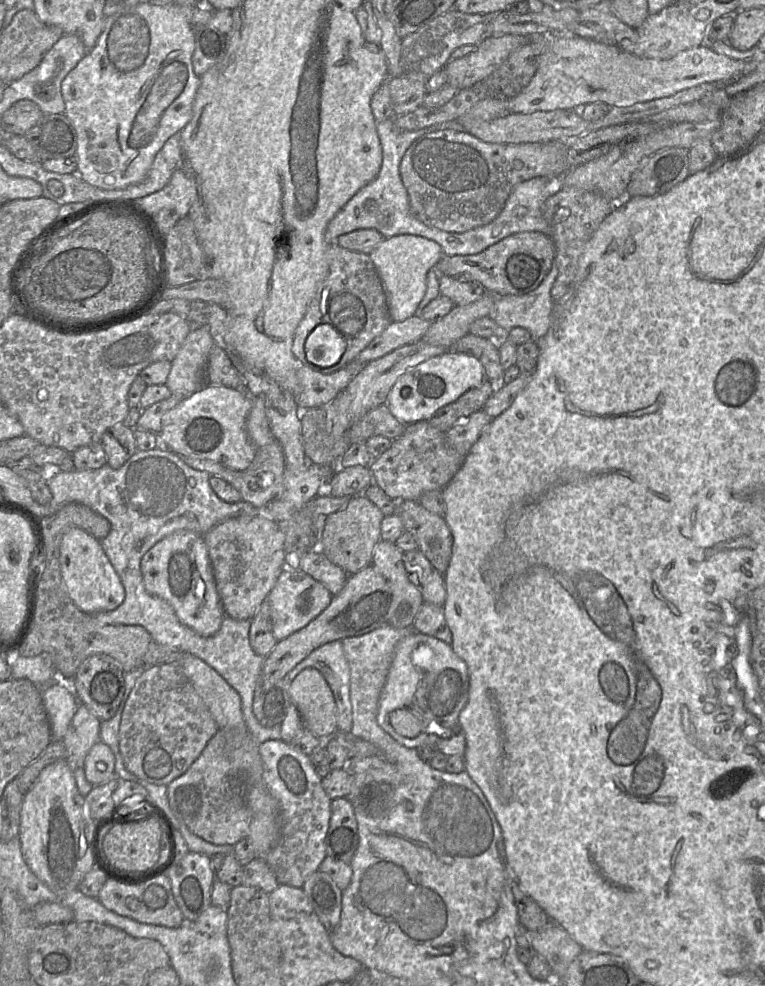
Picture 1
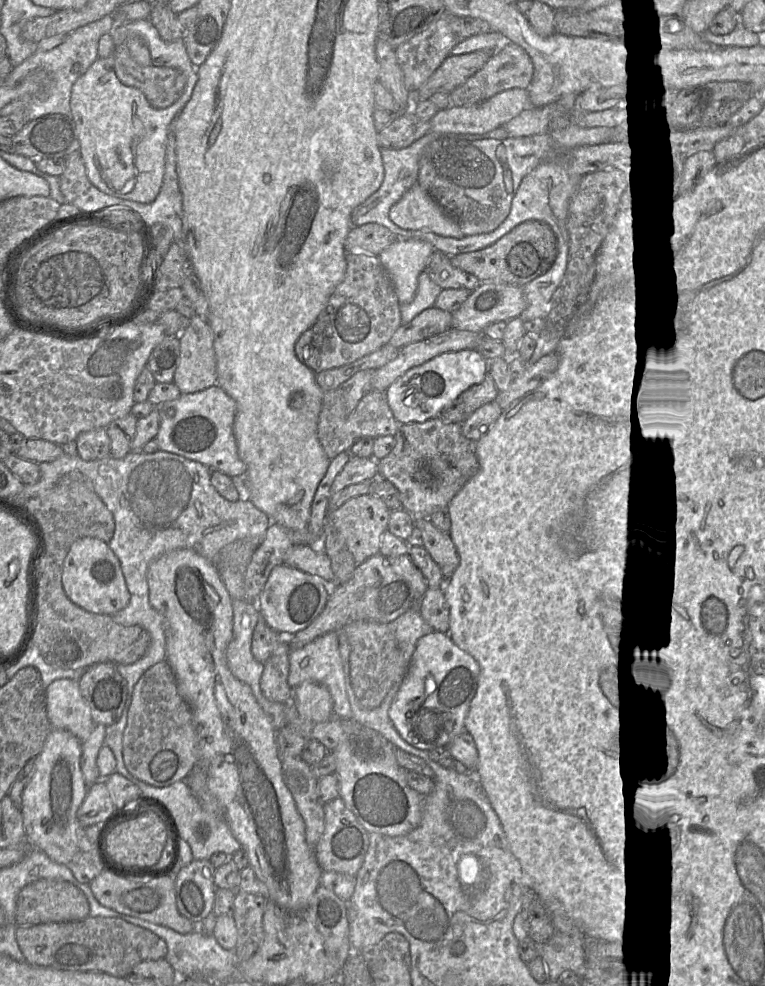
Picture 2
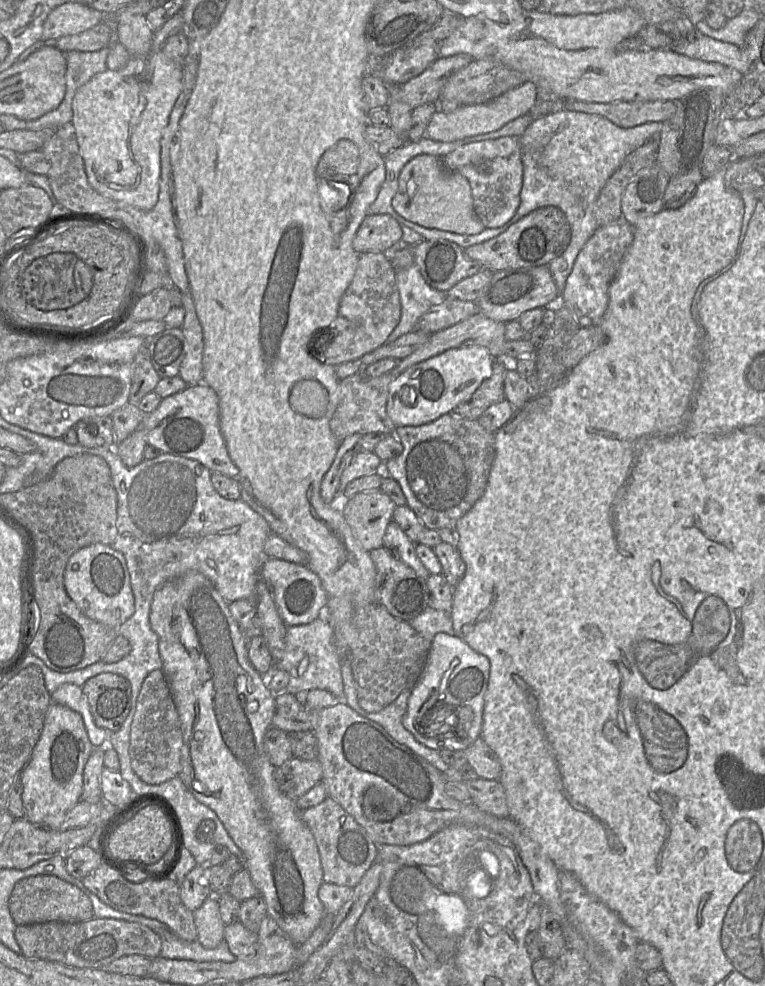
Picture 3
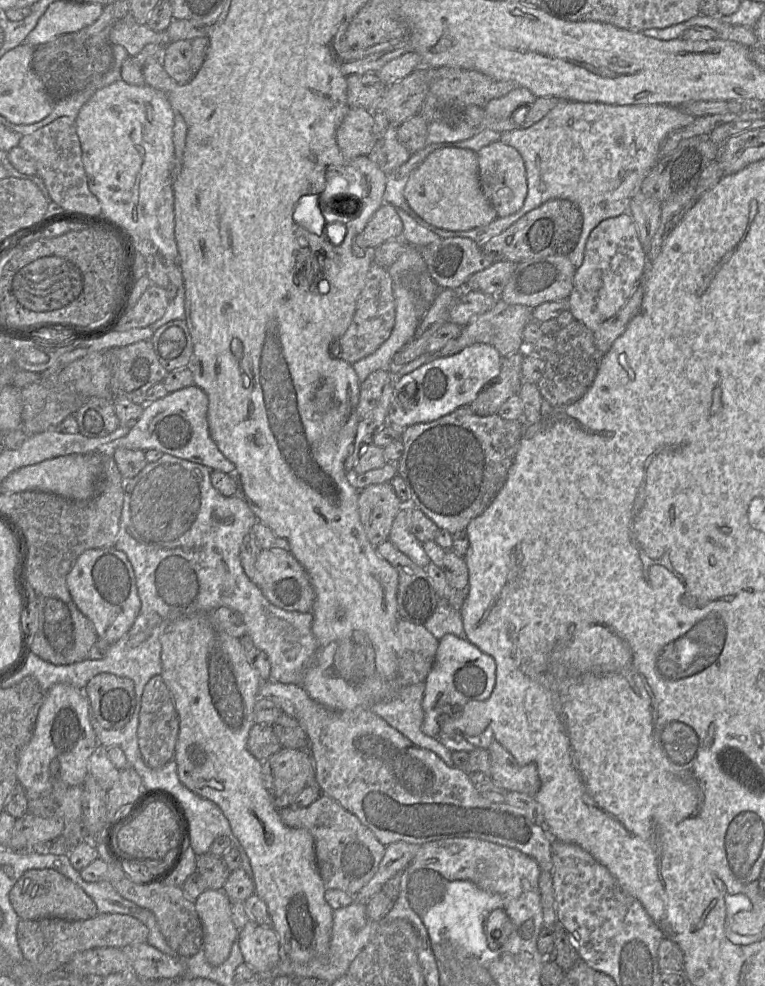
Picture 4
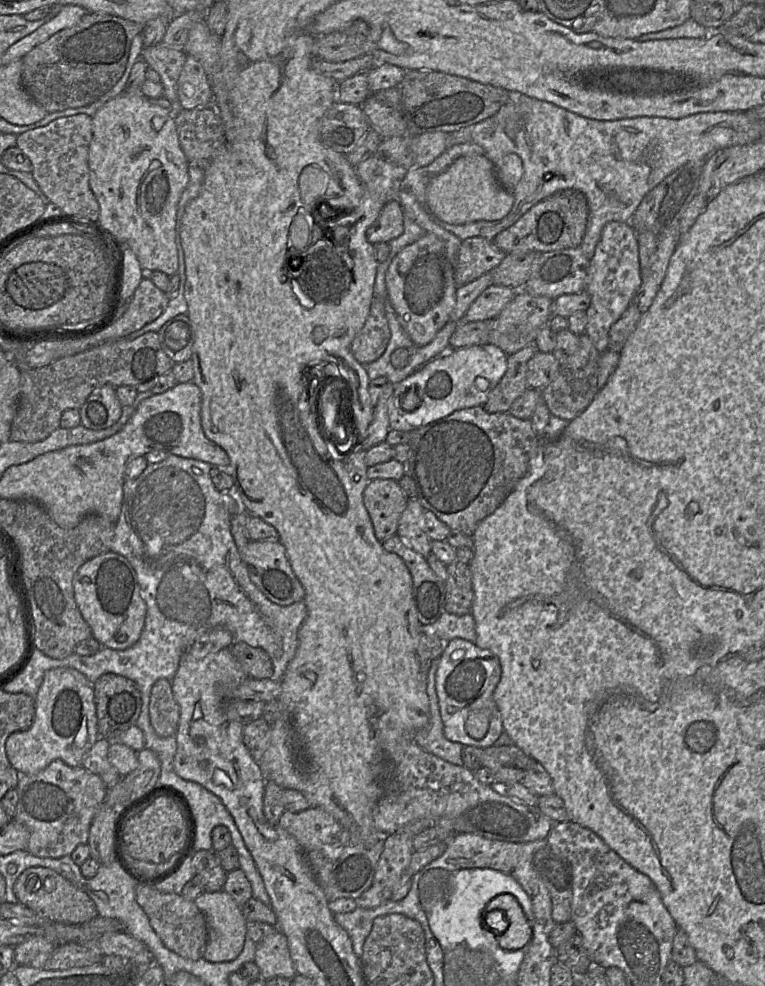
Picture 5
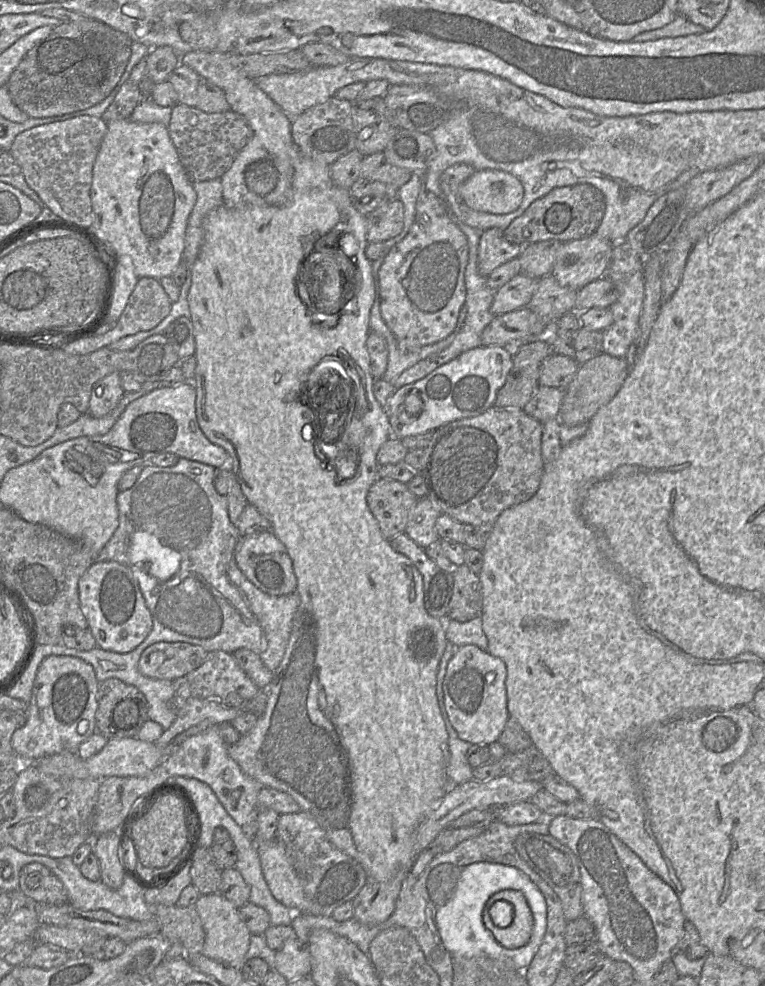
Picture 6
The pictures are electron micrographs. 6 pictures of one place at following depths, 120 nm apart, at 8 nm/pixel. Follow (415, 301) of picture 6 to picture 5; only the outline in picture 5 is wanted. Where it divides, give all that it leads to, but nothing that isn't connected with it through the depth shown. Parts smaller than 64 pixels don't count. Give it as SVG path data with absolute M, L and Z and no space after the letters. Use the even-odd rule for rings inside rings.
M425 233L419 240L403 248L392 260L386 273L387 298L398 321L414 343L413 348L399 348L391 355L391 364L400 369L407 365L415 347L430 343L437 333L449 322L456 304L458 286L454 280L454 268L449 261L443 241L435 234Z

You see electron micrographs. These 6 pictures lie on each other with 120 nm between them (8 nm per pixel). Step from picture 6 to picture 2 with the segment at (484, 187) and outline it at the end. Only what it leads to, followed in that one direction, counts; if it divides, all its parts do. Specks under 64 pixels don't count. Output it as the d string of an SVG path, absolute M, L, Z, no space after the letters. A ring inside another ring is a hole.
M418 182L390 208L389 216L402 229L423 230L457 239L465 237L457 223Z

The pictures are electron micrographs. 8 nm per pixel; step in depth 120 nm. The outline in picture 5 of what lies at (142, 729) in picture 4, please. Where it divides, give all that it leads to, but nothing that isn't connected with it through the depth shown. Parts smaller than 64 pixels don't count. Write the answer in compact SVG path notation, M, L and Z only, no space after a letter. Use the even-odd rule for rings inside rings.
M160 678L152 686L149 702L150 723L159 737L174 736L179 721L179 706L176 703L171 683Z

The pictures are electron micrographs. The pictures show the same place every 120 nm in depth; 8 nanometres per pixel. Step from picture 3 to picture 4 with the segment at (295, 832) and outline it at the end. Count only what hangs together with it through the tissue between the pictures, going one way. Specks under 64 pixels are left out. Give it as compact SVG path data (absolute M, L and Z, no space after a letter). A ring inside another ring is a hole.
M197 613L167 623L159 635L161 643L161 677L178 713L179 732L174 759L182 784L202 798L219 806L231 830L249 858L255 893L268 908L272 928L276 931L283 959L306 963L325 956L329 949L333 909L325 900L326 887L320 875L313 836L305 829L285 825L273 804L262 773L262 762L247 748L254 720L254 706L262 684L249 664L238 638L215 628L209 613Z

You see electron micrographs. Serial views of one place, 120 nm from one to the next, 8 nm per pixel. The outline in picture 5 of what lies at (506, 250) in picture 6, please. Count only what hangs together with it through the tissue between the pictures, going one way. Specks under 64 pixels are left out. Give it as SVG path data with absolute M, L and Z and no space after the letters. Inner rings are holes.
M482 237L463 240L454 267L456 285L458 287L465 285L486 273L490 273L506 256L507 254L496 247L492 240Z

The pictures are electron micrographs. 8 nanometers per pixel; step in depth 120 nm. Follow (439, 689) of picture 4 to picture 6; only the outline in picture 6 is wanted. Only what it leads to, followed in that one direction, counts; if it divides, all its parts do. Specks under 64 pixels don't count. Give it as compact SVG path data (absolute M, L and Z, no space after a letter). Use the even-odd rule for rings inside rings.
M476 645L456 649L442 685L445 708L459 738L470 744L490 745L498 741L509 717L507 709L506 665Z

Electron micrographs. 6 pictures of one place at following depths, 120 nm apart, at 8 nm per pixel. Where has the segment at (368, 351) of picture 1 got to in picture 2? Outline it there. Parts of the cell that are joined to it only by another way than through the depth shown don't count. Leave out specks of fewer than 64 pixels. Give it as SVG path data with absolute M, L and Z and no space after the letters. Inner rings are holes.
M435 307L426 309L407 324L402 324L388 344L398 349L441 334L451 327L452 313Z

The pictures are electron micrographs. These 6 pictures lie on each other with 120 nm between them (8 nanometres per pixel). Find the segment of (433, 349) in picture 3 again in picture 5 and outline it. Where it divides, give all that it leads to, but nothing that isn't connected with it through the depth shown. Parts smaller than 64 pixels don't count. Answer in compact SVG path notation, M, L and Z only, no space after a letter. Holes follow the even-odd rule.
M518 291L516 296L494 318L489 344L513 354L534 344L539 331L552 317L553 299Z

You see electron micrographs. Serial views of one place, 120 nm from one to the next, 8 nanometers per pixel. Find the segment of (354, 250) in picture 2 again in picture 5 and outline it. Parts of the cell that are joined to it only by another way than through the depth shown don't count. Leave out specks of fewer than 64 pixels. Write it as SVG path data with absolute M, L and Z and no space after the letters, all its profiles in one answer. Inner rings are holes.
M391 201L384 205L377 220L367 229L367 241L374 245L377 243L390 243L400 237L404 232L404 212L398 201Z

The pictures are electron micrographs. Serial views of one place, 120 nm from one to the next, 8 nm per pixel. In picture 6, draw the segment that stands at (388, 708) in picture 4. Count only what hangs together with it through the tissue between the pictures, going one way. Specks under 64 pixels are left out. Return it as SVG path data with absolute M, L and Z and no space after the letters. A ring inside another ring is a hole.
M439 701L441 715L448 732L449 763L447 766L447 776L450 780L450 788L465 783L473 779L473 768L467 760L467 751L470 743L459 738L456 730L452 726L446 708Z

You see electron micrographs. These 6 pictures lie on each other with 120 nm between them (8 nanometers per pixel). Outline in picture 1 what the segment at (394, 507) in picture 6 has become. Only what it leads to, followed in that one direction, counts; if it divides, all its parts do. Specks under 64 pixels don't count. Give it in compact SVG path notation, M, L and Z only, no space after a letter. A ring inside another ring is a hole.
M364 493L354 496L347 506L328 515L320 538L320 550L348 575L372 562L376 544L381 540L382 511Z

